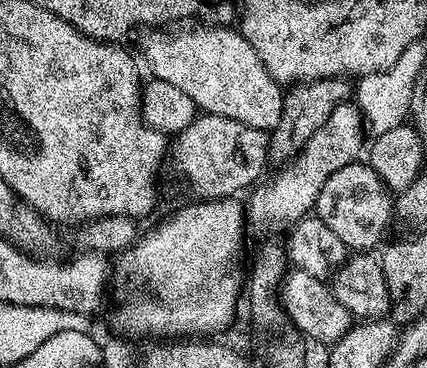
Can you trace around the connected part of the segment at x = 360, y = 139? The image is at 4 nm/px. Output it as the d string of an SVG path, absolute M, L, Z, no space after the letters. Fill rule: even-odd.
M355 102L340 103L326 125L306 141L304 150L291 163L281 166L276 175L276 183L261 181L251 188L246 199L246 215L250 227L256 231L268 231L271 227L295 225L315 208L322 185L330 178L330 173L338 173L342 165L350 165L361 158L366 147L366 124L364 116Z

